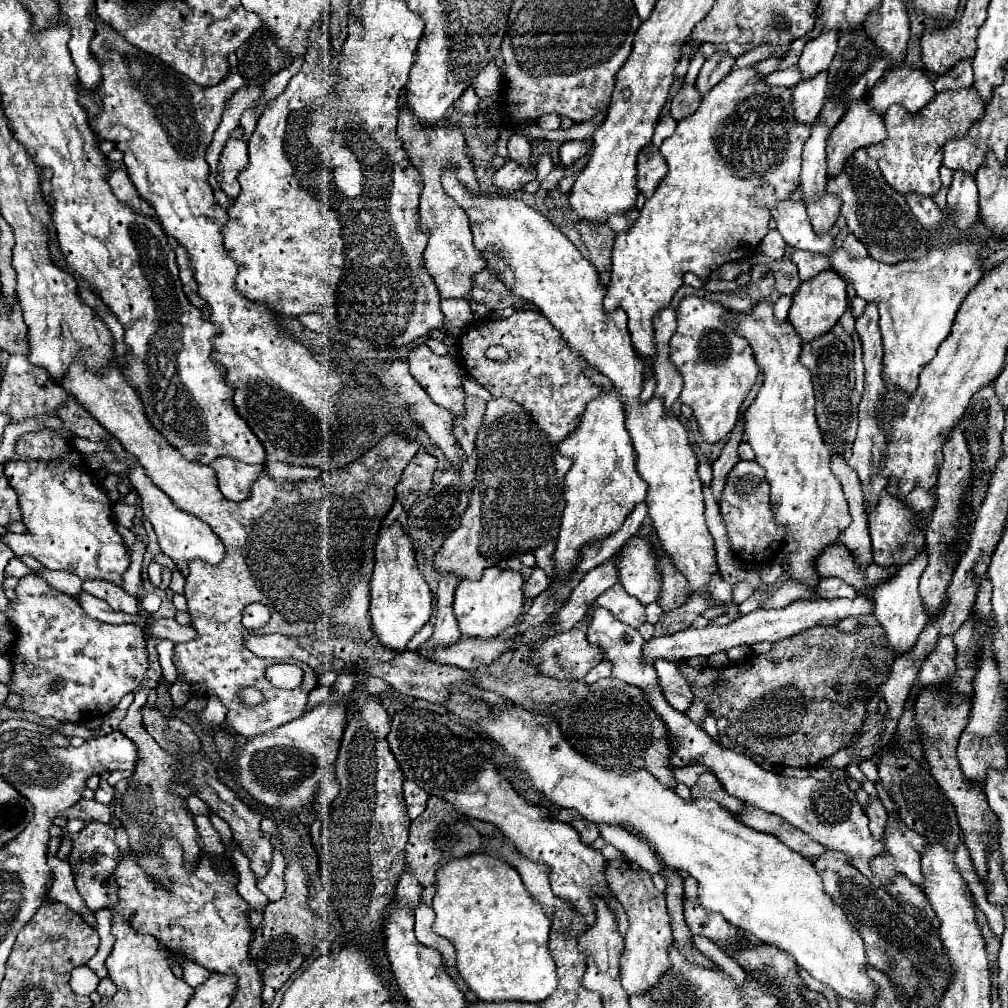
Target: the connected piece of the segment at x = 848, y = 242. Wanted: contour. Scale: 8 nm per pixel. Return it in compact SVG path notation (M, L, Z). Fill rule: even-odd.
M849 234L849 236L845 238L843 248L845 248L851 256L855 256L855 258L863 258L863 256L867 256L867 248L865 248L865 244L859 242L859 240L855 238L855 234Z

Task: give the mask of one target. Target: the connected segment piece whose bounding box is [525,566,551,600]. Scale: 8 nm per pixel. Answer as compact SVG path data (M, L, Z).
M535 566L531 578L525 582L525 598L527 598L527 600L533 600L533 598L539 596L543 590L547 590L549 584L551 584L551 580L543 574L543 570L539 570L539 568Z

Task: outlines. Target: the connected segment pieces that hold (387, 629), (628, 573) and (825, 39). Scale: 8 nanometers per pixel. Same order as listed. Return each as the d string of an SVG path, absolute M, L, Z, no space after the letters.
M393 522L391 526L381 526L379 530L375 544L375 568L369 588L371 588L369 616L373 632L377 634L379 642L385 648L393 652L403 652L405 644L413 638L413 634L427 624L433 610L433 596L417 568L409 536L399 522Z
M635 534L615 554L619 584L641 604L651 604L659 596L661 576L655 570L655 554L651 544Z
M825 30L805 44L797 64L799 70L803 72L803 78L811 78L817 72L829 68L837 50L837 38L839 38L837 30Z

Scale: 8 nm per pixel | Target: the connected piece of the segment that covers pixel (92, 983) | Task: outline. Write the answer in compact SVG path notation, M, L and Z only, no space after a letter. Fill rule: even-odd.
M79 966L71 972L71 980L69 980L71 988L75 990L75 994L81 994L81 996L89 996L91 992L95 992L97 984L99 984L99 978L97 974L87 968L87 966Z

